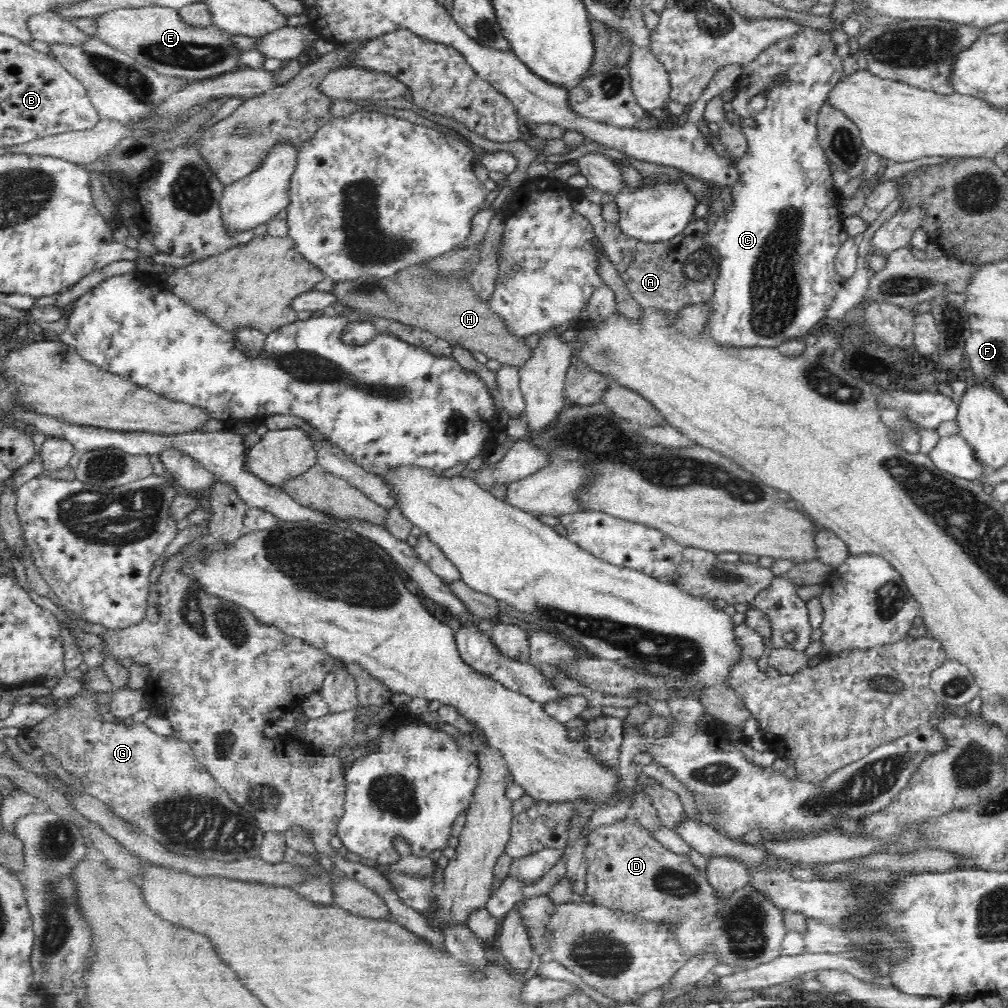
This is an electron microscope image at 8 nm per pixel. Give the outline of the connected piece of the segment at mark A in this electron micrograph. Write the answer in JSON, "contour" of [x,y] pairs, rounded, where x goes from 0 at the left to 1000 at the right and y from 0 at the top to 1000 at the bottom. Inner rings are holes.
{"contour":[[[577,195],[569,207],[581,213],[595,235],[602,257],[610,263],[620,287],[640,306],[675,308],[683,301],[706,298],[714,274],[714,251],[700,241],[704,223],[700,216],[688,218],[673,234],[662,239],[645,240],[625,235],[613,221],[604,221],[596,213],[596,204]]]}

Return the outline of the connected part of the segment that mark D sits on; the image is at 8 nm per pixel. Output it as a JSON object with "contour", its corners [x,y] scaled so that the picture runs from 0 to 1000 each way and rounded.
{"contour":[[[626,808],[610,813],[602,819],[588,823],[583,829],[579,848],[582,857],[582,888],[587,890],[589,897],[605,902],[615,902],[631,906],[643,914],[663,914],[669,916],[671,930],[680,940],[682,948],[687,950],[698,938],[709,937],[723,958],[734,958],[740,961],[761,956],[770,952],[776,944],[776,935],[781,924],[777,916],[775,902],[766,897],[765,893],[750,886],[744,879],[732,883],[724,893],[713,893],[708,882],[701,873],[701,865],[692,863],[684,850],[670,847],[662,843],[648,829],[645,822],[639,821],[633,812]]]}

